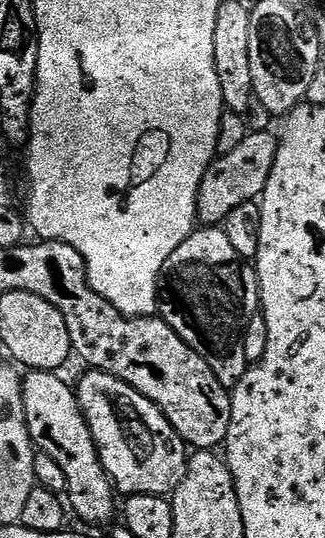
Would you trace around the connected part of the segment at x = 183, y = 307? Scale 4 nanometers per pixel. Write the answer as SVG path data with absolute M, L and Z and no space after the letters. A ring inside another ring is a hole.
M210 224L205 228L195 229L164 264L158 277L158 314L192 348L208 360L208 368L216 372L220 384L227 388L236 385L247 372L248 363L244 354L244 336L247 324L254 314L259 313L258 275L255 267L244 265L244 259L232 248L225 229Z

